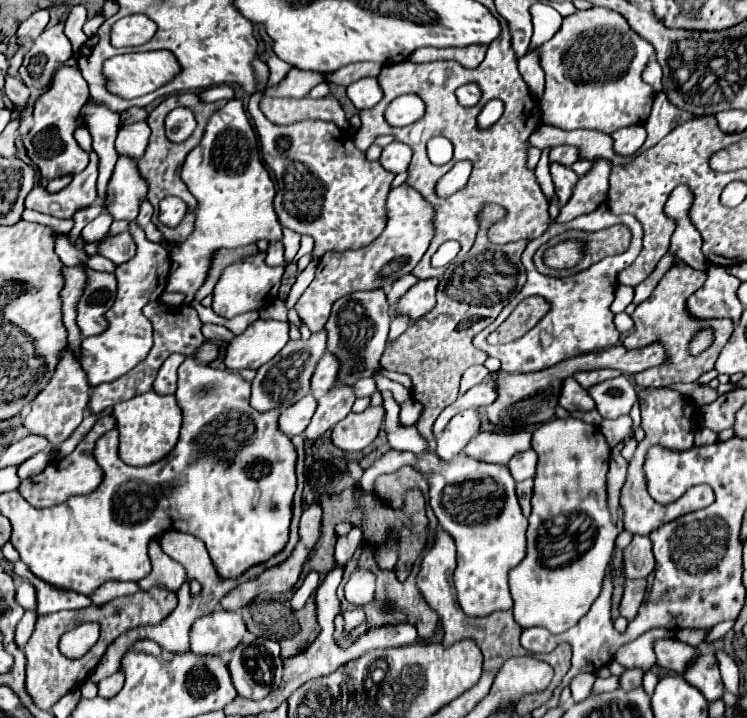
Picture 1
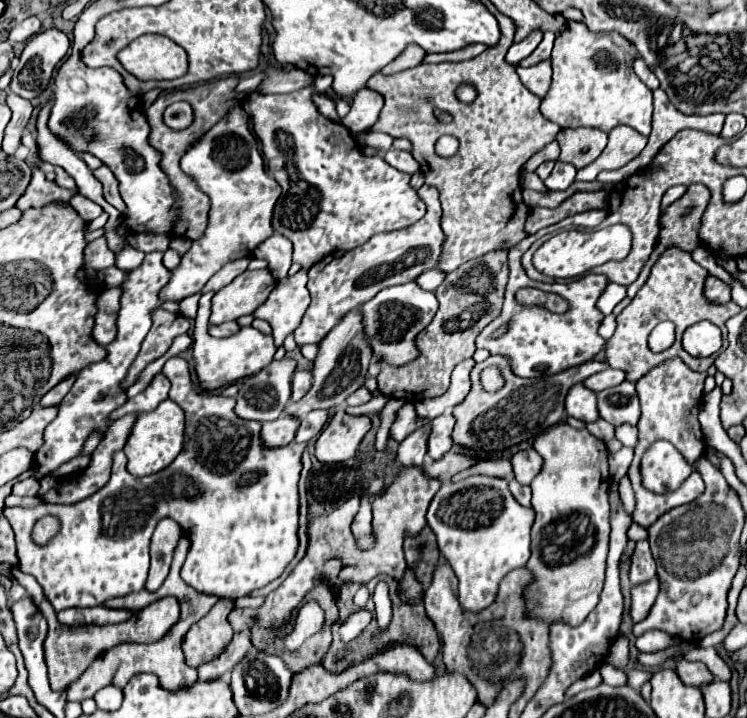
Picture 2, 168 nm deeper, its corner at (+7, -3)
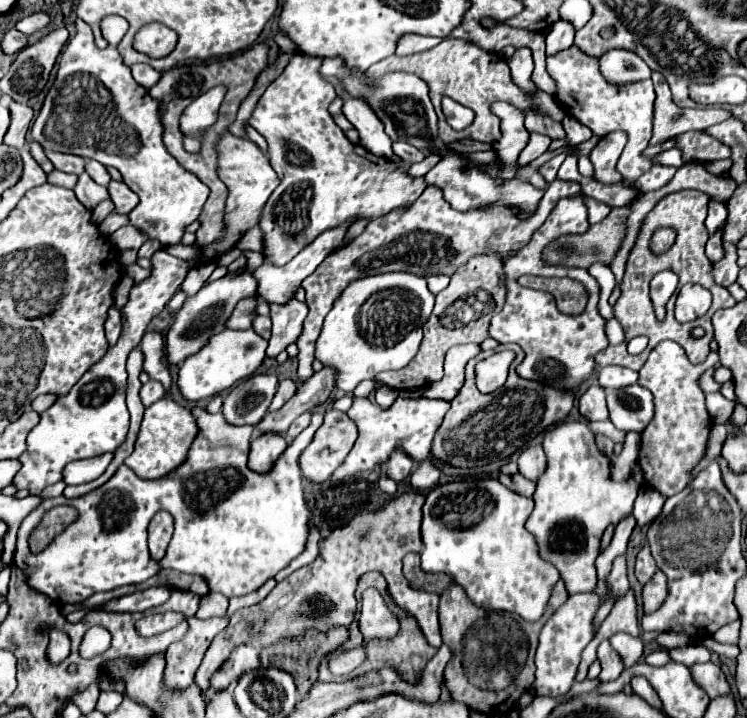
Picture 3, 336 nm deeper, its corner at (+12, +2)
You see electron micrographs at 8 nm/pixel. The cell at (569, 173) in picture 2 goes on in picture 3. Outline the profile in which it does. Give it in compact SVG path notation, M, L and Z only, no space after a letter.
M556 155L554 159L550 159L550 161L546 161L544 165L540 165L540 167L538 167L538 173L540 173L548 183L552 183L552 181L556 179L556 173L558 173L562 161L564 161L564 155Z

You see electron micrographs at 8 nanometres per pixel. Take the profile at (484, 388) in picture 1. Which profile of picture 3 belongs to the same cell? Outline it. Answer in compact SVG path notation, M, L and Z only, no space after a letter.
M394 453L394 455L390 457L386 475L388 475L392 481L396 481L396 483L404 481L404 479L410 475L410 471L412 471L412 459L410 459L410 457L404 457L404 453Z

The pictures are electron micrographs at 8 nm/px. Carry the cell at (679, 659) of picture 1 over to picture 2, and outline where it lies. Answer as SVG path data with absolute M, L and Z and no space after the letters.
M679 660L677 666L675 666L675 672L681 678L681 682L687 684L687 686L703 686L703 684L713 680L713 676L709 674L709 670L703 662Z

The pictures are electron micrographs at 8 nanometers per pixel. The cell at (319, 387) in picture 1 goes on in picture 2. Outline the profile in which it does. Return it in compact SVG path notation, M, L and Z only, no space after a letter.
M297 370L295 376L293 376L293 394L291 394L291 402L301 400L301 398L309 392L311 382L313 382L311 370Z

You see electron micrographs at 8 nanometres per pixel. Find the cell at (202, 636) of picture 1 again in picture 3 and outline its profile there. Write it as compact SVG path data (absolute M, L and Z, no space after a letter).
M240 645L236 647L228 661L224 663L224 669L220 669L220 673L216 673L216 677L212 677L212 693L224 691L228 689L232 683L238 683L238 679L248 673L248 671L256 671L260 669L260 653L256 647L252 645Z

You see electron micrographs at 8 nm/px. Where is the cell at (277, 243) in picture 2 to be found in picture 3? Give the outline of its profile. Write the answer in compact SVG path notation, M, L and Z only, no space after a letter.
M260 229L246 231L246 233L242 235L242 239L236 243L236 247L238 247L240 251L250 249L250 251L258 251L258 253L262 253L262 233L260 233Z

